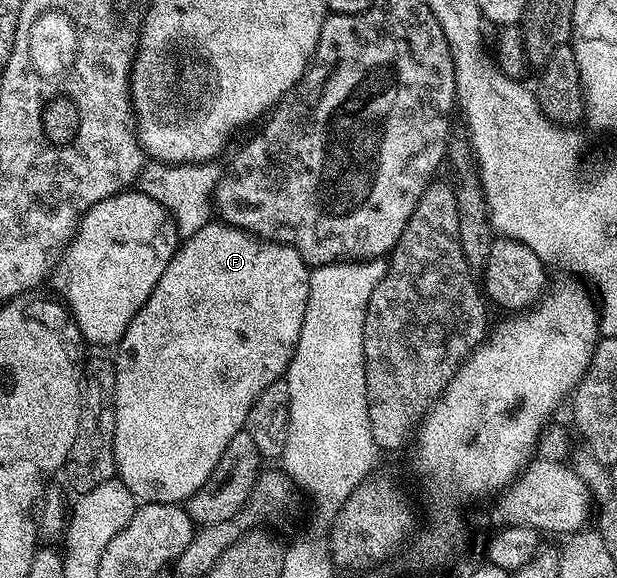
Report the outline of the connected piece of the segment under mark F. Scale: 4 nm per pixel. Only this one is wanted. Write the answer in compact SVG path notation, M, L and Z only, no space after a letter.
M211 220L207 226L200 228L200 232L196 232L193 236L185 239L185 241L179 245L178 250L172 256L172 260L168 264L168 268L164 268L164 276L160 276L160 280L156 280L156 288L152 288L152 296L148 296L148 300L142 305L140 312L136 312L132 324L128 324L124 336L118 341L116 347L116 353L118 353L118 355L113 355L112 358L114 371L116 372L116 392L114 393L114 464L117 477L130 489L139 503L172 502L175 504L182 504L191 498L193 494L202 487L204 480L208 480L208 476L212 476L212 468L216 468L220 456L224 456L224 448L228 448L228 444L232 444L232 436L239 434L245 427L246 421L248 420L248 412L252 408L256 396L260 396L260 392L264 392L264 388L268 388L268 384L283 381L286 371L290 368L290 361L294 359L294 349L300 340L300 328L304 324L304 312L308 308L310 271L311 267L302 259L300 252L296 252L292 247L284 245L283 242L267 242L263 239L256 238L248 231L242 230L238 226L230 226L221 220Z

